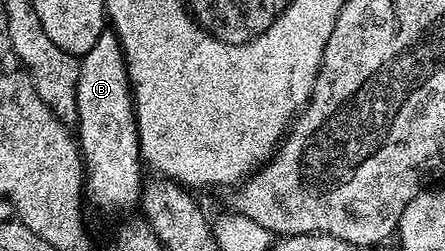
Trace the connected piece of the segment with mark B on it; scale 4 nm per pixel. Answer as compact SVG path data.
M115 33L98 35L98 43L79 58L78 119L74 126L84 163L84 192L89 206L104 213L136 209L140 203L142 158L136 126L136 102L128 80L128 63Z

